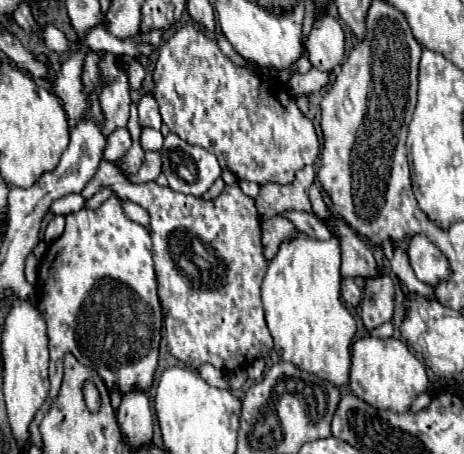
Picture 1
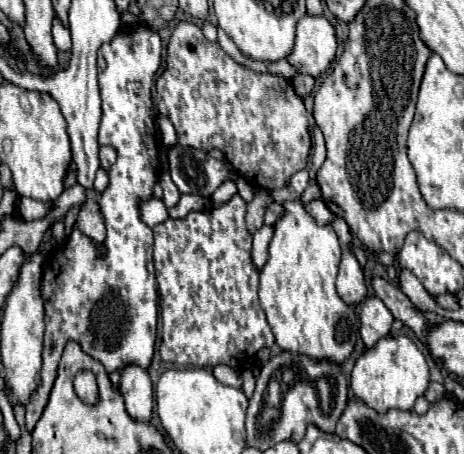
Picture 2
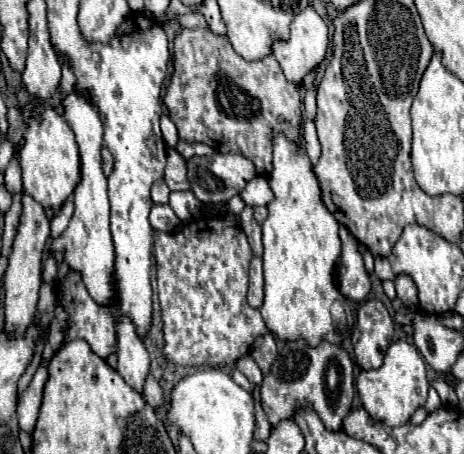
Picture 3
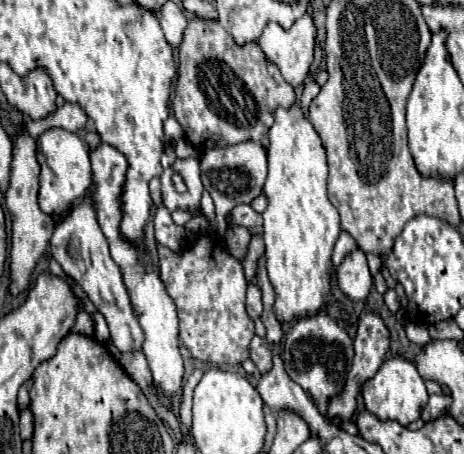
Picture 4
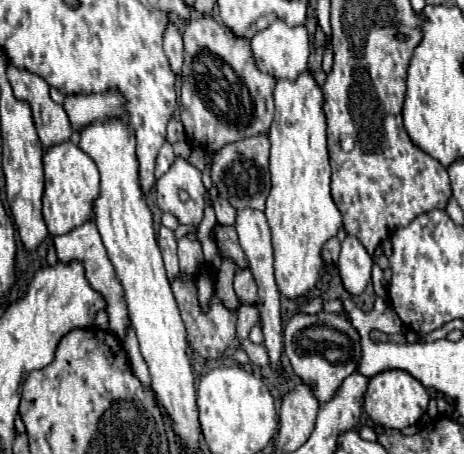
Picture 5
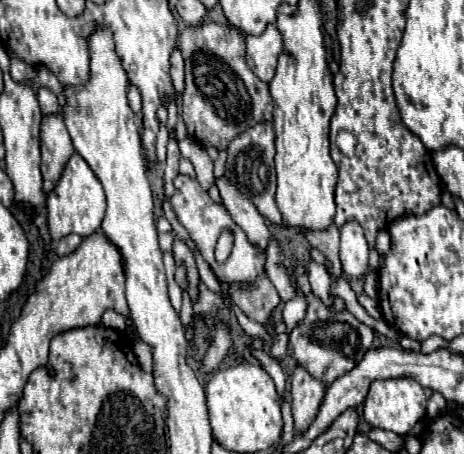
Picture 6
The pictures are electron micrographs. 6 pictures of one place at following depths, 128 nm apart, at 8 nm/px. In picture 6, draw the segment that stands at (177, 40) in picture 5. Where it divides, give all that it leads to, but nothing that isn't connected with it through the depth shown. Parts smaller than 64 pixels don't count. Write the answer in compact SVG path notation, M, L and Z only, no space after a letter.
M174 50L170 56L170 76L174 82L176 94L182 94L184 92L184 60L180 50Z

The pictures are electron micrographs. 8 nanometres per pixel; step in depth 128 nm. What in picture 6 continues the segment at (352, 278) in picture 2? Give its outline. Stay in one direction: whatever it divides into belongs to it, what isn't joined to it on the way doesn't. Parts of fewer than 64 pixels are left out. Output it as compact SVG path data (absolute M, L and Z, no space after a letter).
M350 220L342 226L340 260L344 274L348 274L352 280L362 278L368 268L368 242L362 226L356 220Z

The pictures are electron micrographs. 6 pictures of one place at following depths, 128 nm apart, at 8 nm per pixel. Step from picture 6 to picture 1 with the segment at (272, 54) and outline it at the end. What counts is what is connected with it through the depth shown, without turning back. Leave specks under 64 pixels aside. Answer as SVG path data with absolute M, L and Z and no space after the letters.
M328 14L318 18L304 40L304 48L316 70L332 72L344 60L344 32L340 22Z

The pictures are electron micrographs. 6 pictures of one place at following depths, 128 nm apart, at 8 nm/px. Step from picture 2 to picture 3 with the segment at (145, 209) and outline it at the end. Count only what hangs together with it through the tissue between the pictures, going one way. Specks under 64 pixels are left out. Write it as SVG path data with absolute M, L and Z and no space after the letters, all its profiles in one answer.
M156 204L150 212L150 224L154 230L160 230L160 232L174 232L180 228L180 220L176 218L174 210L168 206L168 204Z

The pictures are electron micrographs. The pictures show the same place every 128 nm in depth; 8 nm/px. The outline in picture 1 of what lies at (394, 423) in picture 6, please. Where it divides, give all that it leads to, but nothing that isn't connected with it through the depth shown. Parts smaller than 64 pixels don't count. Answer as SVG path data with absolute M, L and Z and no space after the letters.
M364 336L352 346L352 368L350 368L350 390L360 396L366 404L382 410L406 412L414 398L428 388L428 374L424 362L408 348L404 340L388 338L380 340L374 336Z

